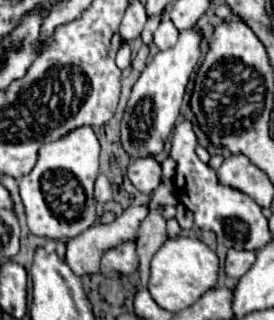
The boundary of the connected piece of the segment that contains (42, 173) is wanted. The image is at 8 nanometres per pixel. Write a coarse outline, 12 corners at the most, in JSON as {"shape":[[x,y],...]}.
{"shape":[[90,126],[38,150],[20,180],[36,236],[94,224],[100,144]]}

